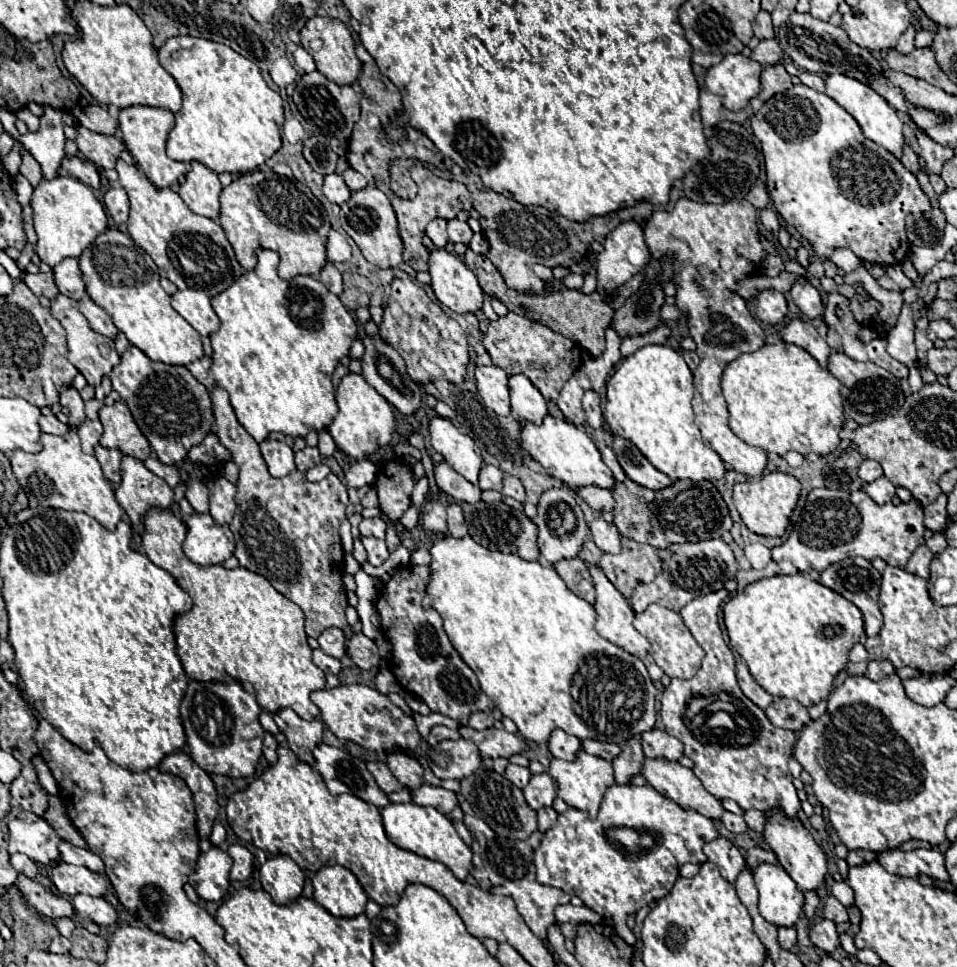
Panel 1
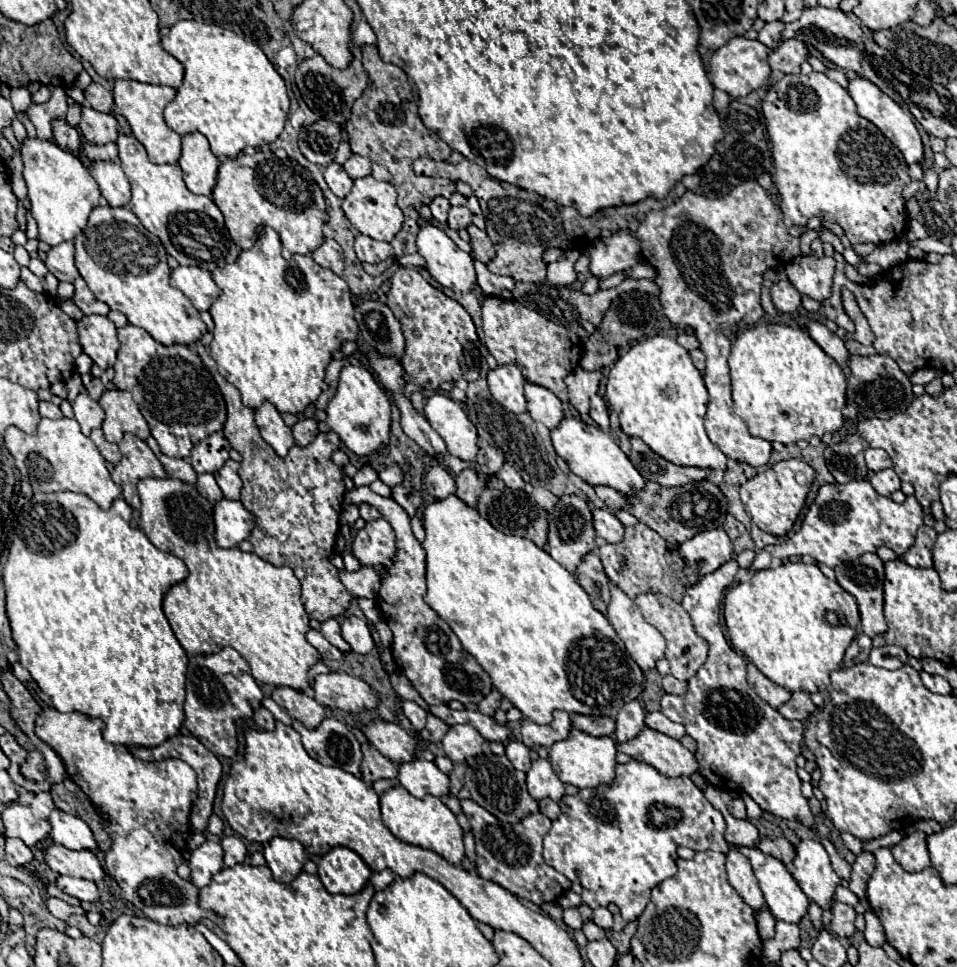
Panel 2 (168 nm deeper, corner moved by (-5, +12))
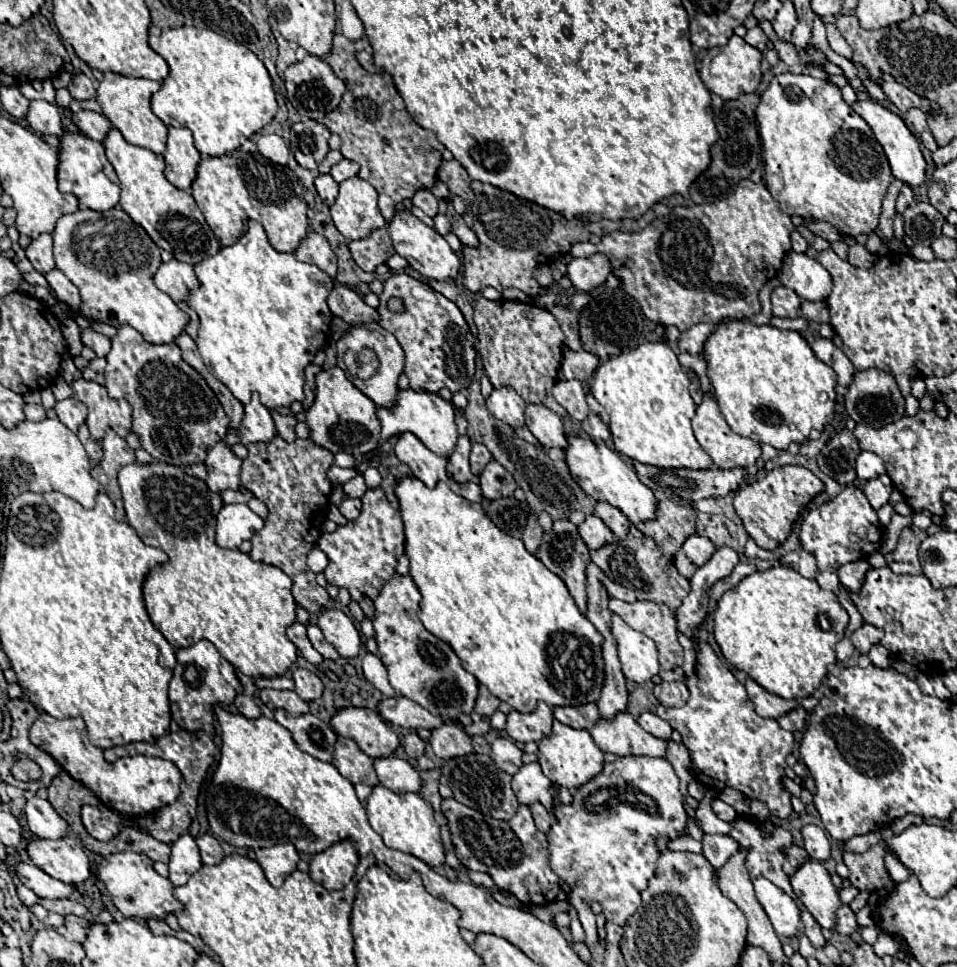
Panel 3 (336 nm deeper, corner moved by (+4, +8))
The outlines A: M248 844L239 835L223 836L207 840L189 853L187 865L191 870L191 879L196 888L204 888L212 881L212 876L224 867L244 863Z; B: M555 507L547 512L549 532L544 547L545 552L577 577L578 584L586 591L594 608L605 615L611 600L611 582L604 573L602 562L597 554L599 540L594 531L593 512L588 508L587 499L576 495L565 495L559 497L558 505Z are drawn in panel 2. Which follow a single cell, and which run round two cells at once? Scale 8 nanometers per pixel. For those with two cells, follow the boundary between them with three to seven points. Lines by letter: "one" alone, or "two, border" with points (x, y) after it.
A: two, border (217, 838), (223, 851), (222, 860), (224, 866)
B: two, border (596, 551), (590, 551), (579, 562), (576, 568), (577, 576)

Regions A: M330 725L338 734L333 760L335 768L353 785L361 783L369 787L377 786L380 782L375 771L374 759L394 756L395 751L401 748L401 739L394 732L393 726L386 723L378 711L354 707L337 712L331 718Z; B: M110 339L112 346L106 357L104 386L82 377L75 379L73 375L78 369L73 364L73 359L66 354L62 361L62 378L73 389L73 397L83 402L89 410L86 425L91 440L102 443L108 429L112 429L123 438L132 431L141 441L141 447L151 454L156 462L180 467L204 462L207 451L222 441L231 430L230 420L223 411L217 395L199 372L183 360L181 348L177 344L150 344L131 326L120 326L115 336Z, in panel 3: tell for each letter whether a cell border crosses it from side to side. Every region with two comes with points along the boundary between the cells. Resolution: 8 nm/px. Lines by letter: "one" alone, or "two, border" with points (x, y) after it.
A: two, border (338, 737), (349, 737), (370, 757), (374, 758)
B: two, border (104, 386), (112, 397), (123, 398), (130, 406), (132, 430)

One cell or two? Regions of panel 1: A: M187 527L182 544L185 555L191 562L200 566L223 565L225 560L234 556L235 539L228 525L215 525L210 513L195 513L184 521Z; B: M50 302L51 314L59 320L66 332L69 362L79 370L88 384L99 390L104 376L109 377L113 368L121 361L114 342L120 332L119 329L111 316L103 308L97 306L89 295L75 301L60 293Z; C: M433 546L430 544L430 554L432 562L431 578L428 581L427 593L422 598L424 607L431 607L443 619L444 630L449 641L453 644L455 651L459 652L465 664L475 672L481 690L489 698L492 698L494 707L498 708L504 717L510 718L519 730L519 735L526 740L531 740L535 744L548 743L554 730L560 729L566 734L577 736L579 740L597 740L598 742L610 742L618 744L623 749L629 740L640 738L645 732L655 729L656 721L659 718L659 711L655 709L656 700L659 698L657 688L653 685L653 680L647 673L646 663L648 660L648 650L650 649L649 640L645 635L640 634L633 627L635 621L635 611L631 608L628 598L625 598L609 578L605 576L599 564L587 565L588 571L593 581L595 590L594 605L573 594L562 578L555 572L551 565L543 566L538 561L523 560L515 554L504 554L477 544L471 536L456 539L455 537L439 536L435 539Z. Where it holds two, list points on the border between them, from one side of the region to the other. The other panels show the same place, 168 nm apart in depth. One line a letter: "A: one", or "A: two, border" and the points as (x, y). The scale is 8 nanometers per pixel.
A: one
B: two, border (78, 301), (78, 309), (88, 324), (95, 331), (109, 337), (113, 341)
C: two, border (594, 605), (594, 629), (616, 645), (637, 655), (646, 662)

